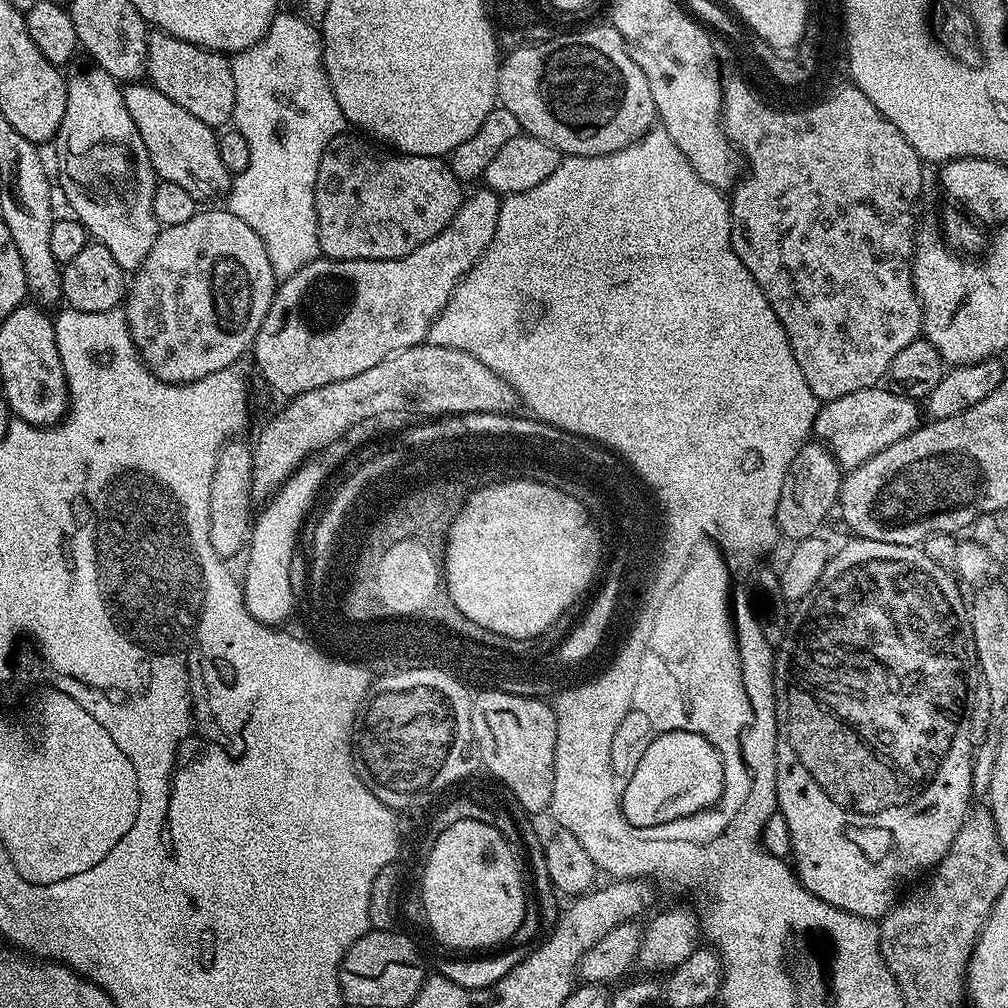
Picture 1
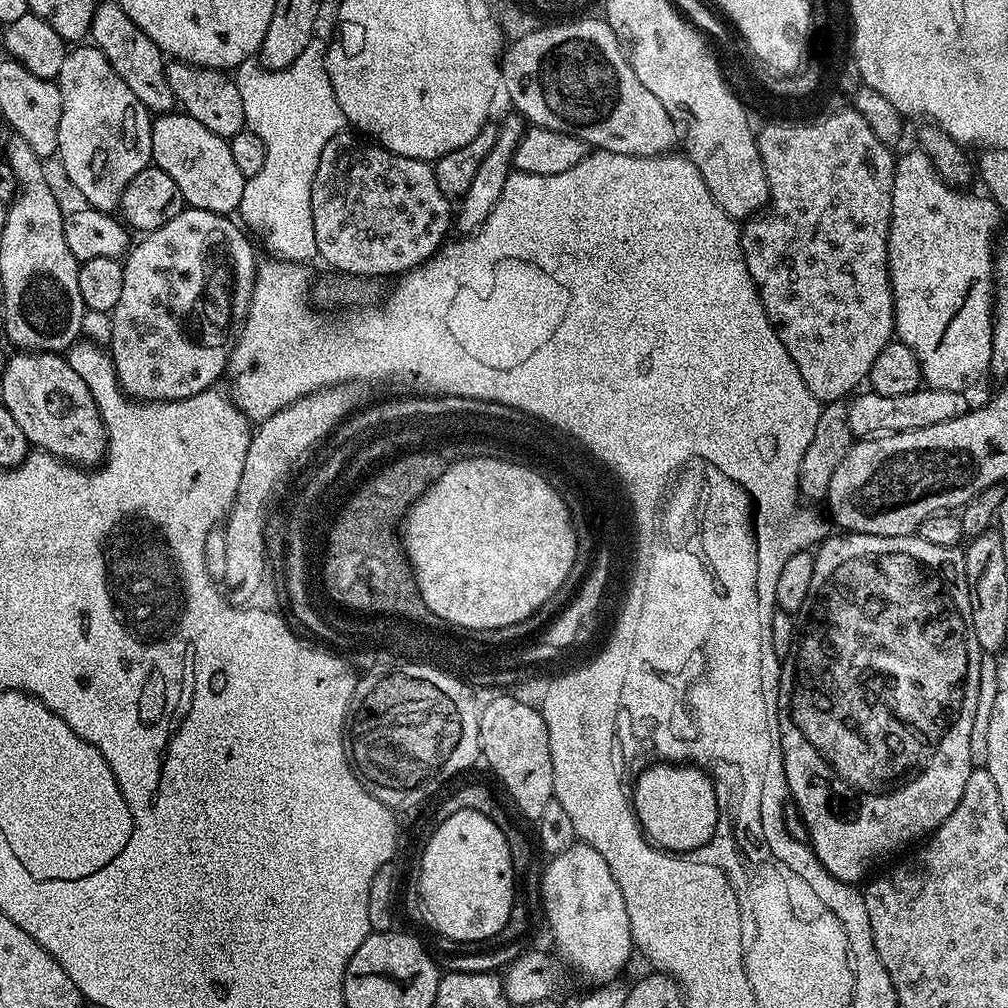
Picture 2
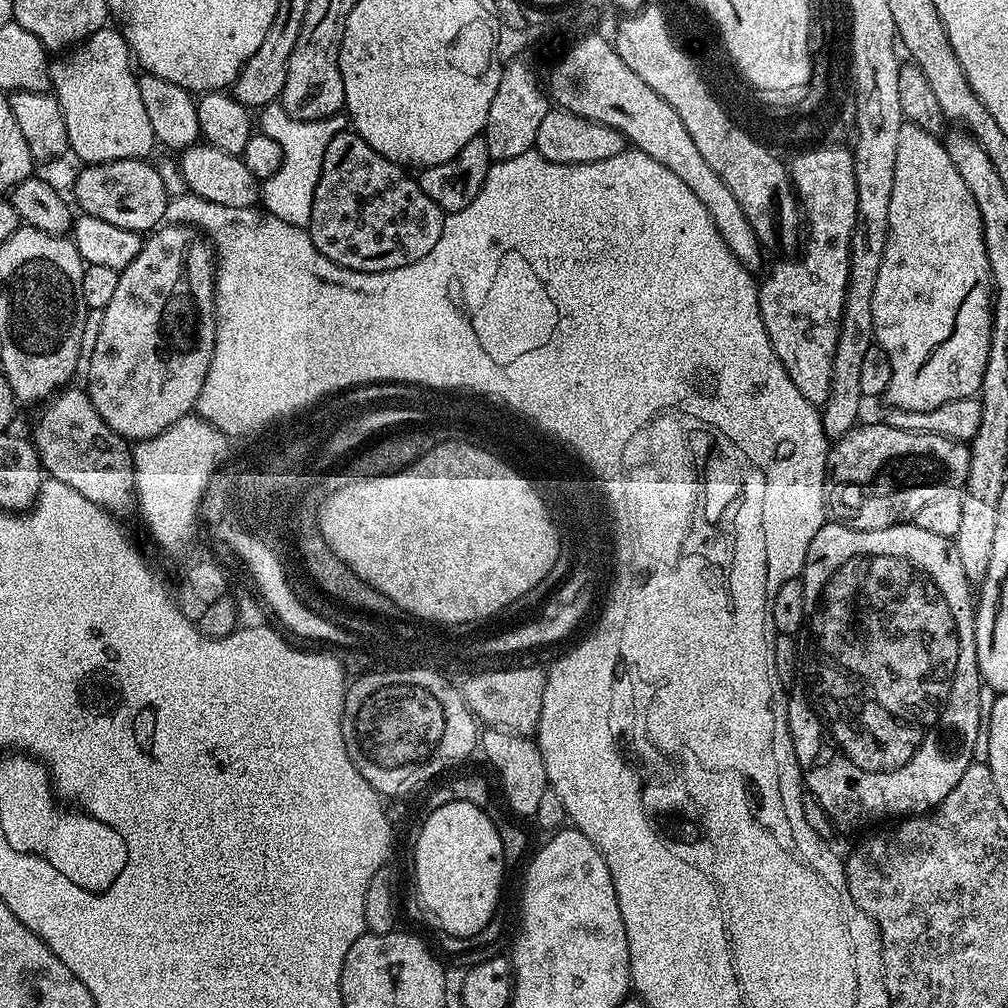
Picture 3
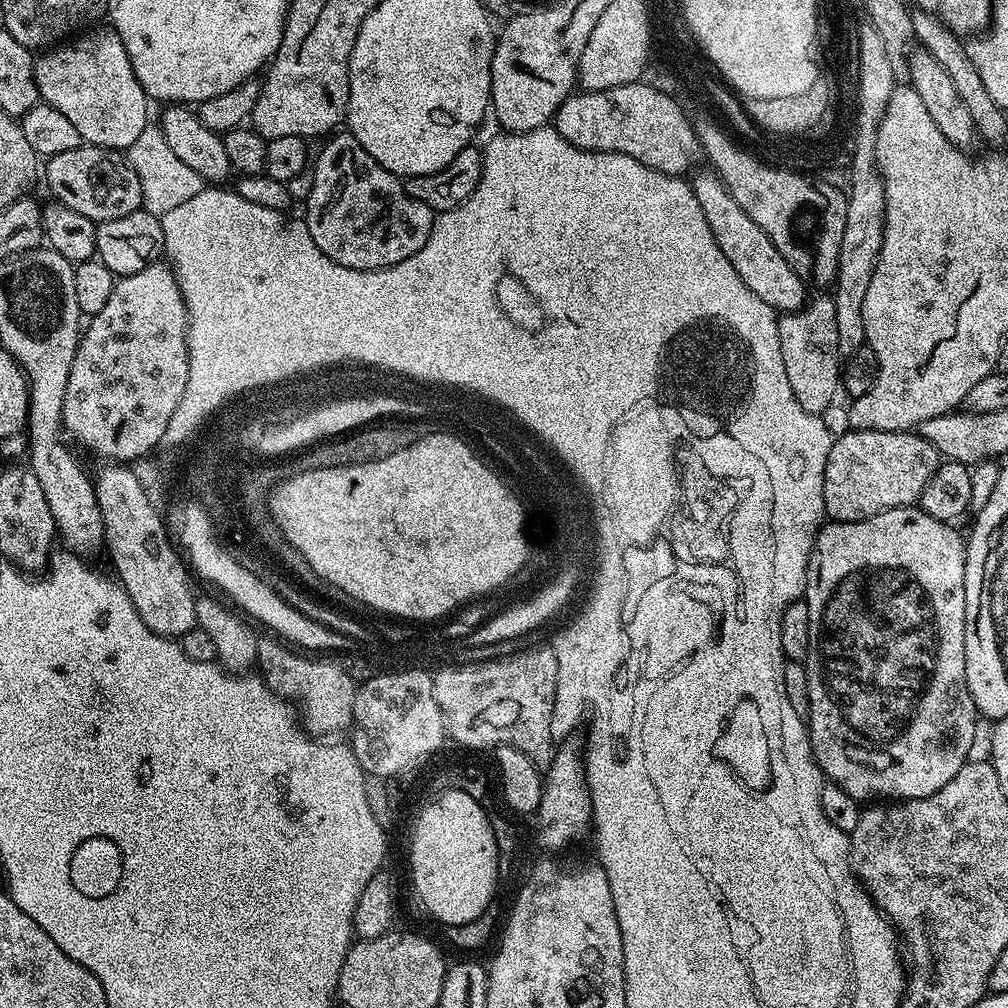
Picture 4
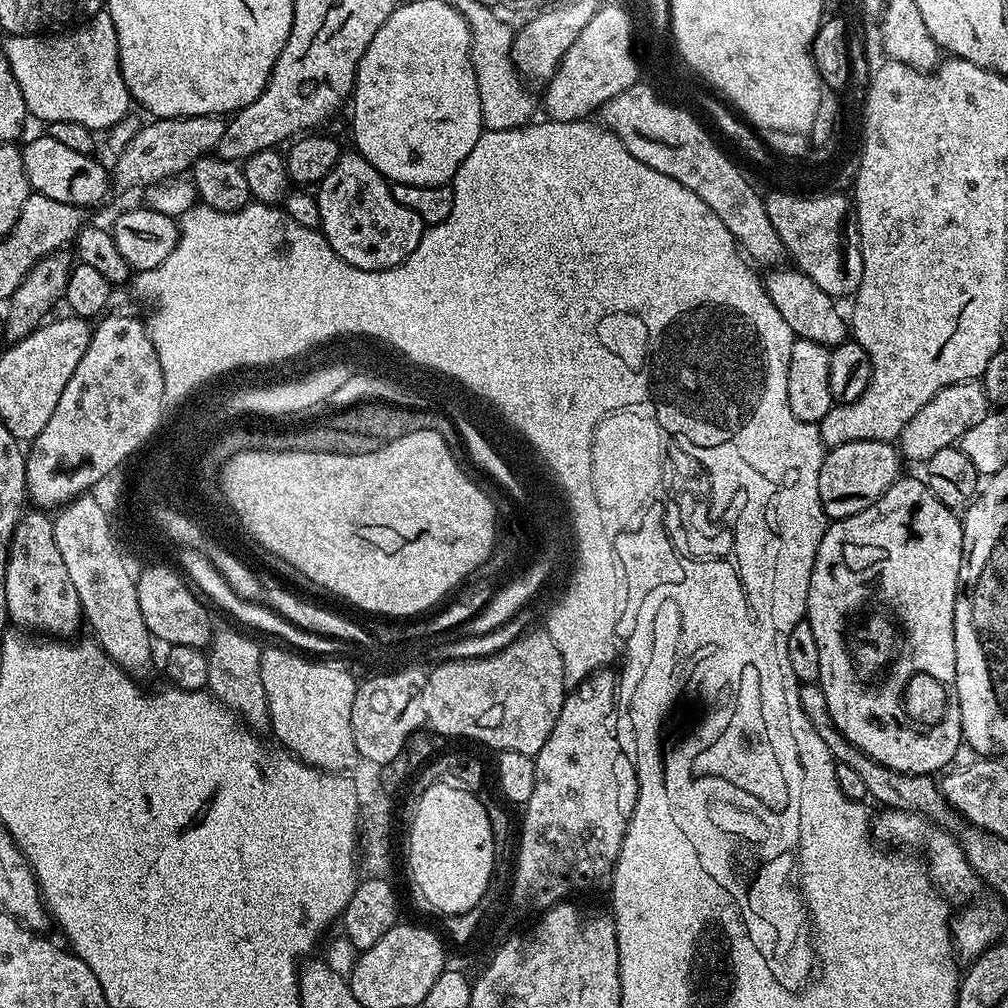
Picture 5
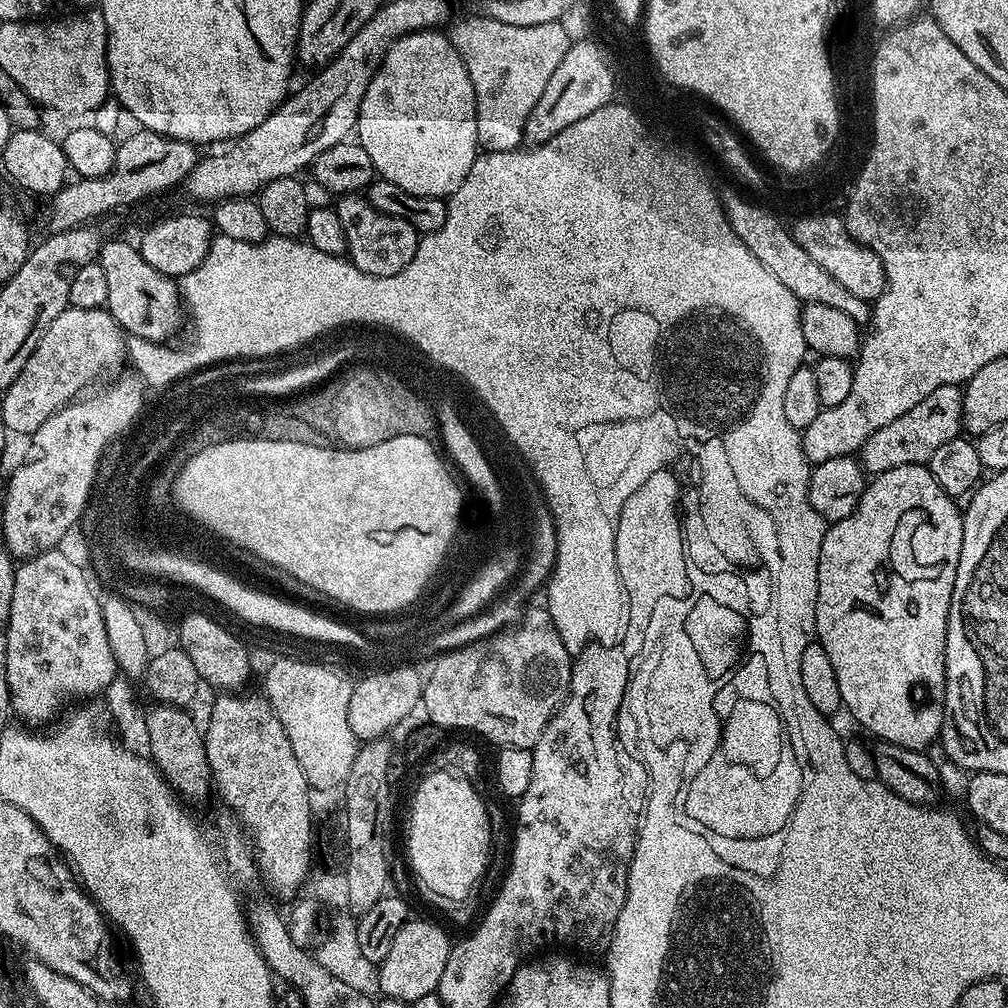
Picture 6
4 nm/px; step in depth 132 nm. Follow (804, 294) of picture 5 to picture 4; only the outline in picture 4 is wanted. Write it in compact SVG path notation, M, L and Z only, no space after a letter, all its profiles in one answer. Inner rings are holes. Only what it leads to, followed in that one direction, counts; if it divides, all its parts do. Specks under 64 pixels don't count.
M709 174L700 185L695 185L694 191L698 206L702 206L702 218L706 218L706 226L710 226L714 242L718 242L718 250L722 250L722 254L726 254L726 262L738 270L738 278L742 278L742 282L746 282L746 286L750 286L750 290L758 294L766 306L776 309L777 313L796 312L804 307L804 279L790 267L786 258L782 258L774 242L770 242L768 235L748 217L746 210L734 202L720 177Z

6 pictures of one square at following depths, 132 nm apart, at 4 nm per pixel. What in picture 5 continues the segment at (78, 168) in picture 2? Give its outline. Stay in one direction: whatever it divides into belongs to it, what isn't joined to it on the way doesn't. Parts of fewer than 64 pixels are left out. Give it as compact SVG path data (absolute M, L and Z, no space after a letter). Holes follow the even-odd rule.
M101 10L83 26L59 34L8 34L3 38L2 55L10 62L29 117L37 116L48 124L69 120L93 130L107 130L130 112L128 87L120 73L118 34L108 11Z

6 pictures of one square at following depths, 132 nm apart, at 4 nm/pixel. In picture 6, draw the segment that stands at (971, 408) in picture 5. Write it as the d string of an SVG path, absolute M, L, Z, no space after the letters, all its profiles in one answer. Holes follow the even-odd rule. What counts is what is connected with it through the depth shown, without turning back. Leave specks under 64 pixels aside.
M961 385L938 386L934 394L926 394L914 410L902 414L902 418L894 418L890 426L882 426L875 434L870 434L860 447L858 459L868 474L879 474L886 470L894 470L898 466L911 464L927 465L930 454L942 446L942 442L950 442L961 435L964 419L962 418L962 402L964 393Z

